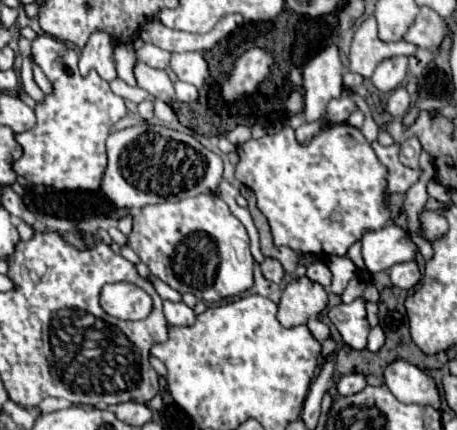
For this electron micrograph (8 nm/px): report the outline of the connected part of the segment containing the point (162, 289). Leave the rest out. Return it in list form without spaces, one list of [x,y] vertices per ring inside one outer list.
[[[151,278],[151,282],[153,282],[153,286],[155,286],[155,290],[157,290],[157,294],[163,298],[163,300],[171,300],[171,302],[181,302],[181,294],[177,292],[177,290],[173,290],[173,288],[169,288],[165,282],[161,282],[161,280],[157,280],[157,278]]]

